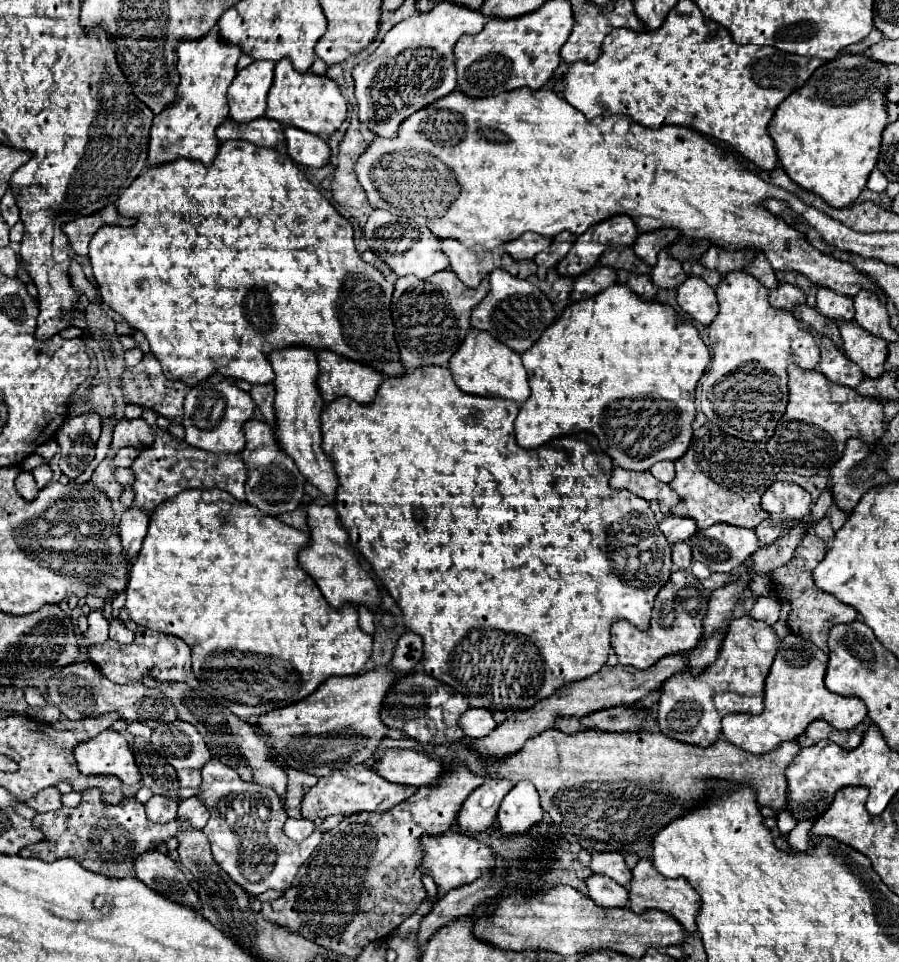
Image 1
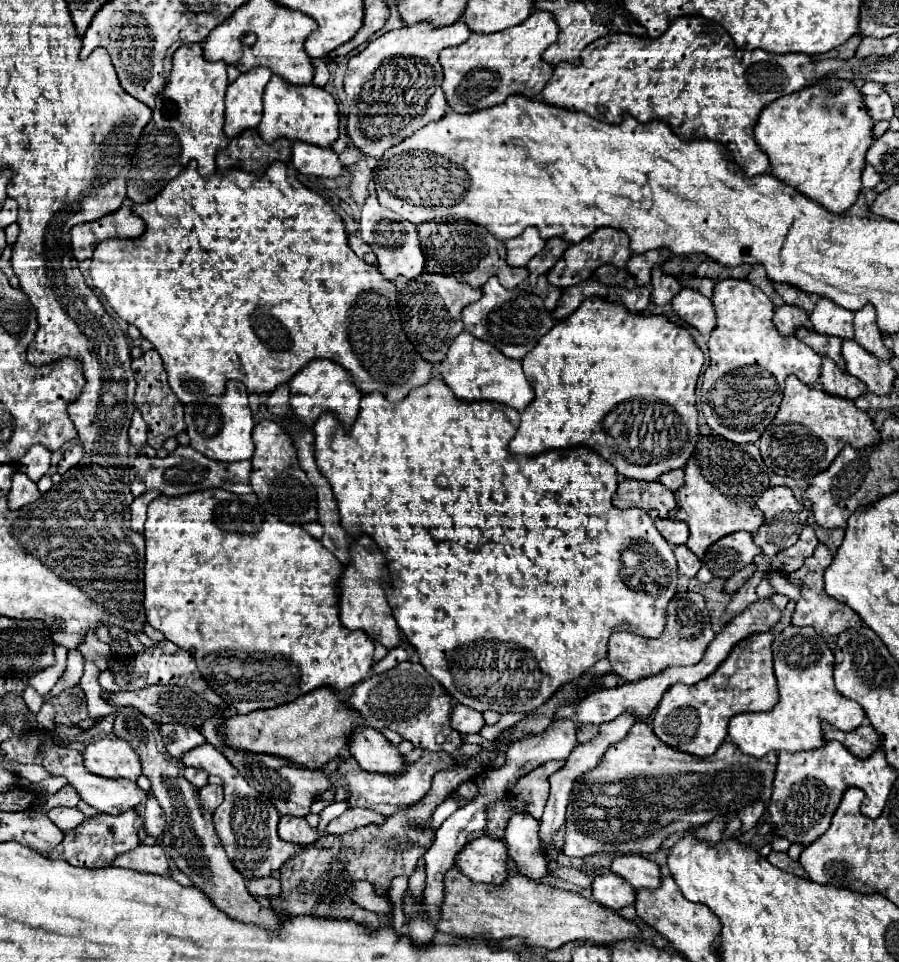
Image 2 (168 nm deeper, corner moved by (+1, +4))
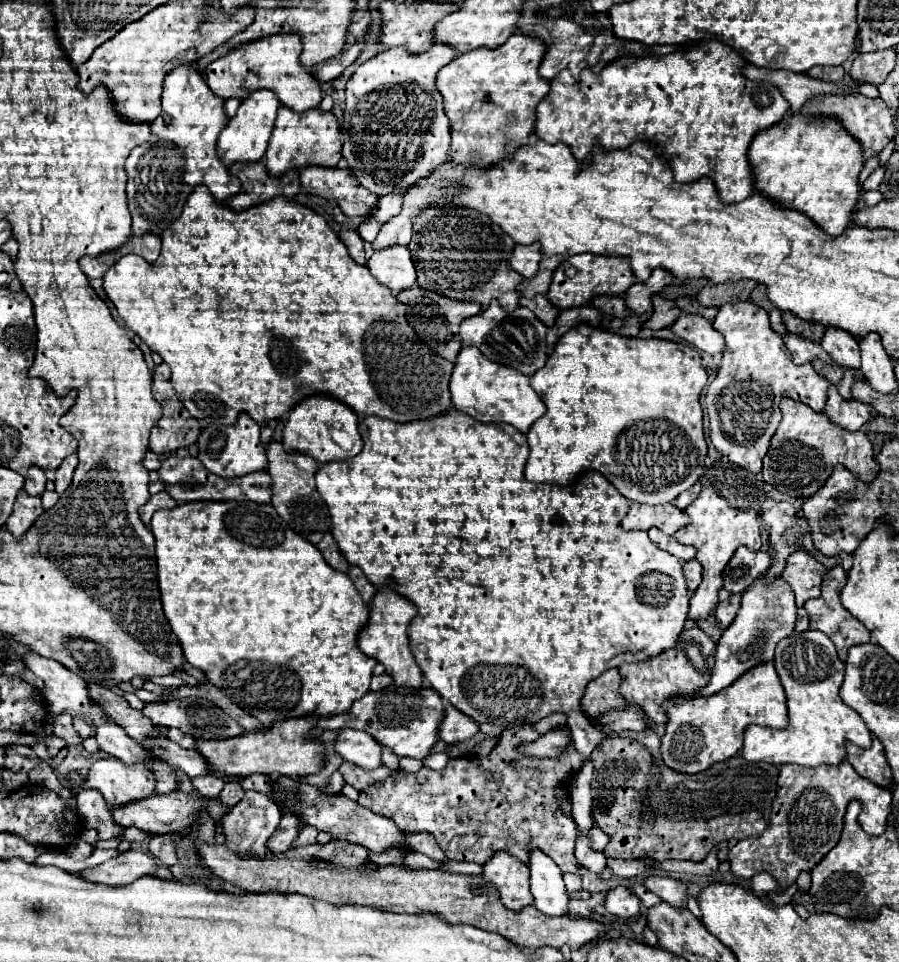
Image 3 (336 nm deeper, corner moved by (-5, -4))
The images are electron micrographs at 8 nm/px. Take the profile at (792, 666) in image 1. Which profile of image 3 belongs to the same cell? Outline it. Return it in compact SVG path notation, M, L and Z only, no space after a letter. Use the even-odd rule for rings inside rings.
M822 631L794 633L782 639L774 655L778 677L788 697L788 729L770 729L750 725L744 731L742 757L746 761L766 761L772 765L798 763L804 767L838 765L844 757L844 741L868 749L872 733L862 717L850 709L838 695L844 677L844 663L838 659L836 647Z

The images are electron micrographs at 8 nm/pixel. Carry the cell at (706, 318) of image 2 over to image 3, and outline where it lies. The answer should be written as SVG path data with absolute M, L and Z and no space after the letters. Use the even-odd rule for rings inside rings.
M682 313L674 325L672 325L672 331L692 343L694 347L710 353L710 355L718 355L722 353L724 349L724 335L718 333L712 325L712 321L704 319L702 315L688 315L688 313Z

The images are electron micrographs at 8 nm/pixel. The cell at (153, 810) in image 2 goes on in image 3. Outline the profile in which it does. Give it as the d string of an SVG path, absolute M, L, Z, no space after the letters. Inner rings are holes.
M164 833L164 835L152 835L150 837L150 843L148 843L148 849L154 857L158 857L164 865L172 867L176 865L176 851L174 851L174 841L172 841L172 835L170 833Z

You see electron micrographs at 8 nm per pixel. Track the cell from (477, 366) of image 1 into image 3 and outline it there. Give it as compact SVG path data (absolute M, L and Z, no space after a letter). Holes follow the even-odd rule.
M464 347L458 353L458 359L454 363L454 371L450 377L450 393L452 393L452 405L458 411L474 417L476 421L510 423L522 433L526 433L530 425L546 413L546 405L534 393L534 389L530 387L530 379L526 375L486 359L480 353L480 349L474 349L474 347Z

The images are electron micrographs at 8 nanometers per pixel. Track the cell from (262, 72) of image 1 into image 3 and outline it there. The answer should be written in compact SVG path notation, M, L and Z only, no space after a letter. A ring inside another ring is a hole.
M258 89L240 103L238 113L228 121L228 125L222 129L218 139L218 153L226 165L234 161L244 161L244 163L260 161L264 157L278 107L280 107L280 101L270 89Z

